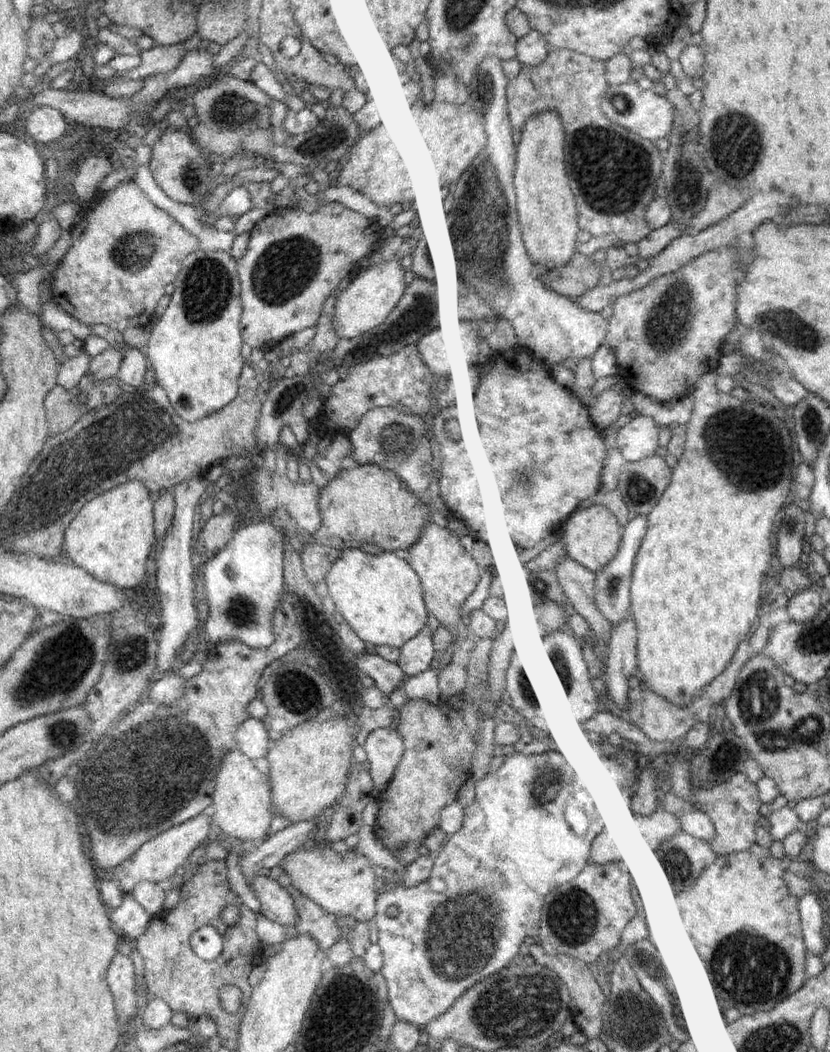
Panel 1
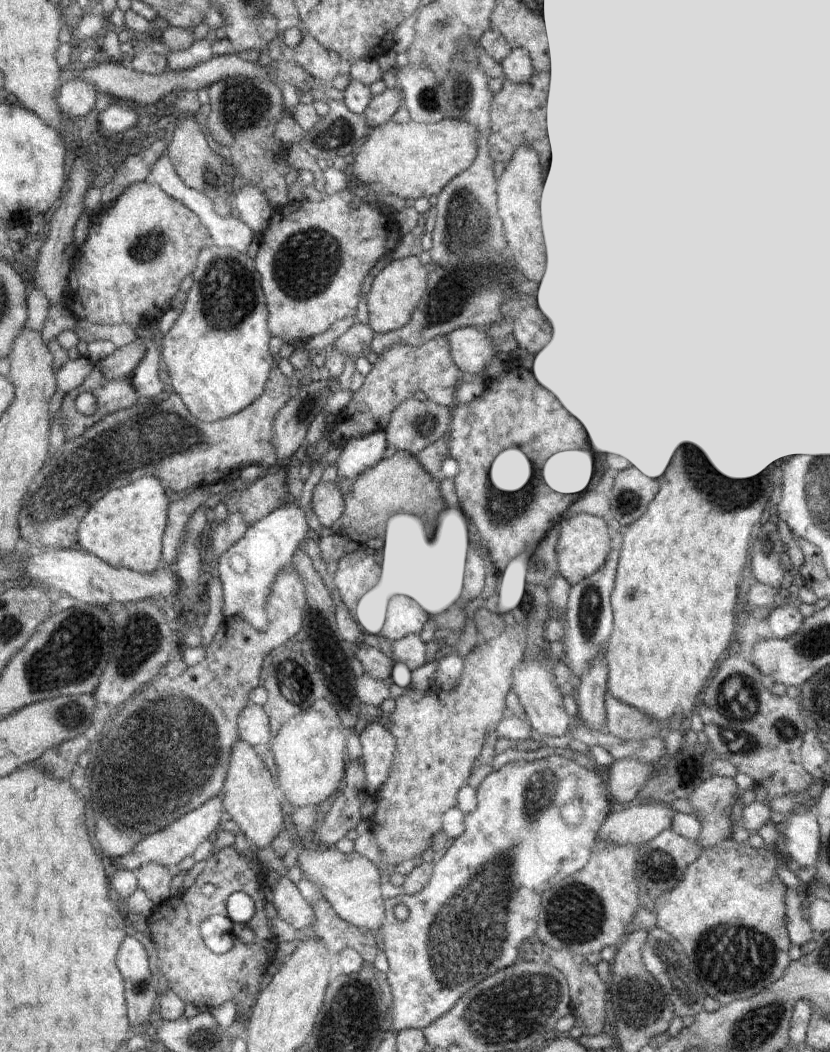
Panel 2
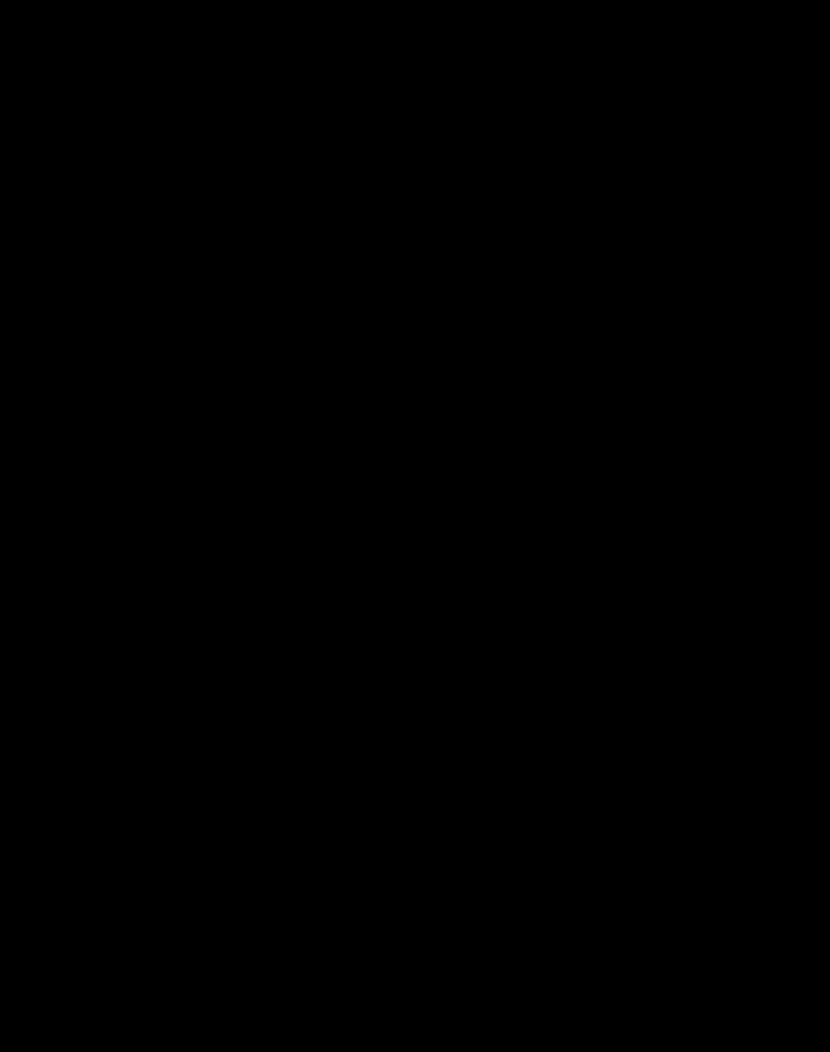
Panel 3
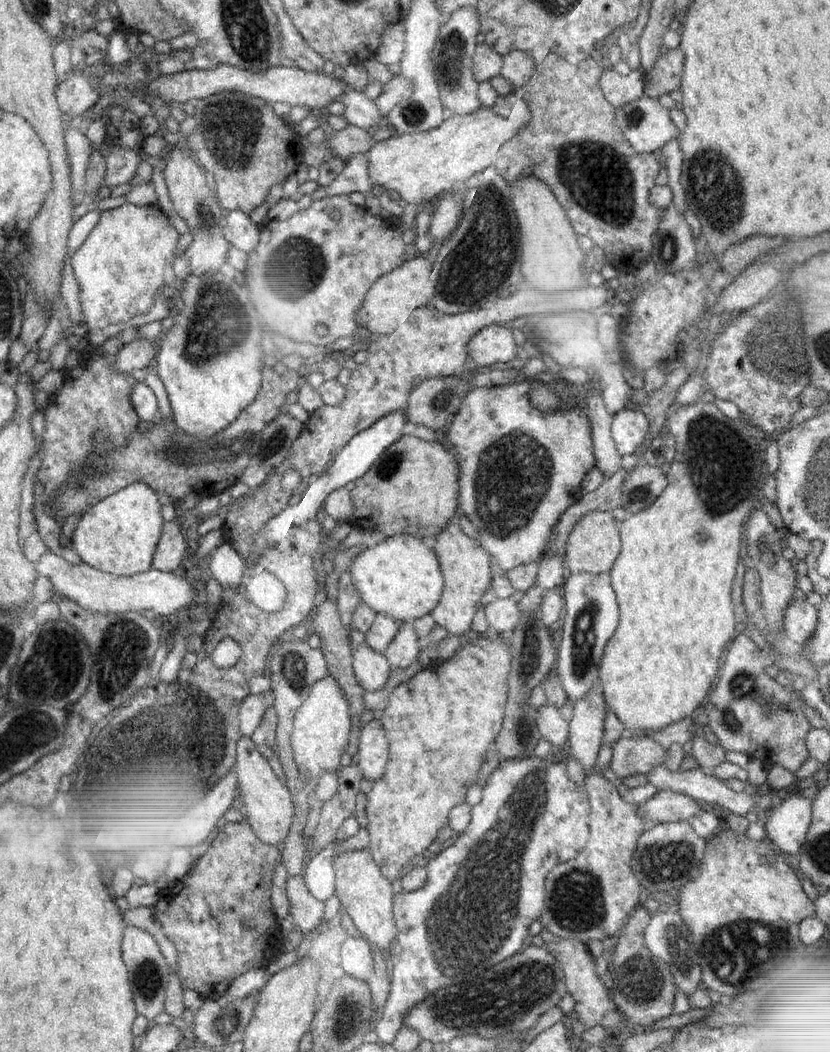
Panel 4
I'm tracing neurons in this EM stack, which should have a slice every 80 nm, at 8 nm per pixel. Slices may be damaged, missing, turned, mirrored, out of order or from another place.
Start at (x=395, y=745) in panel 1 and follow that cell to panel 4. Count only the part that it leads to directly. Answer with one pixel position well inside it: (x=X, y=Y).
(x=373, y=758)

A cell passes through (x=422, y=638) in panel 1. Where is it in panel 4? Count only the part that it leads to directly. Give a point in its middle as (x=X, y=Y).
(x=402, y=652)

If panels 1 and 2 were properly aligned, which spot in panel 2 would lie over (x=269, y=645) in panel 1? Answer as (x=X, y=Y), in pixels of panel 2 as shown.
(x=270, y=633)

